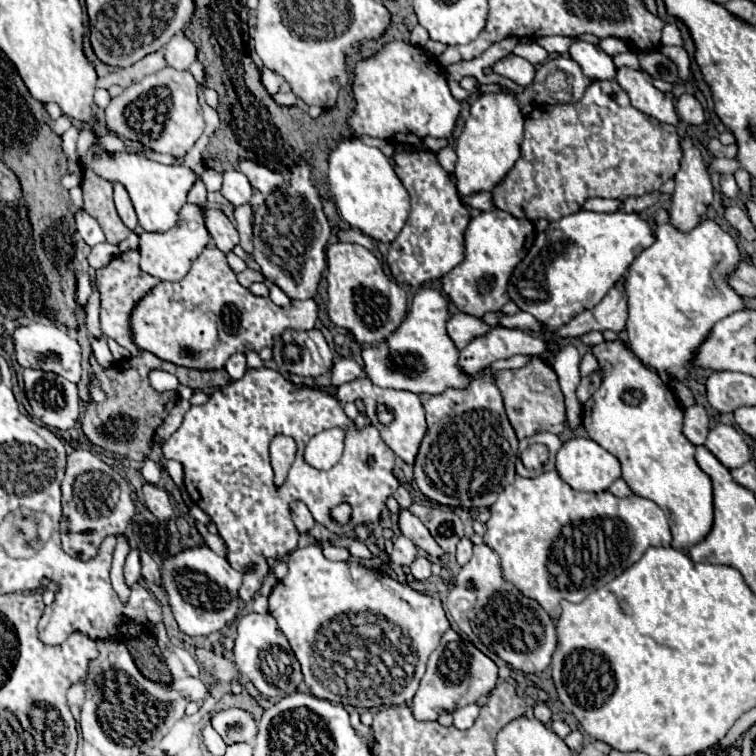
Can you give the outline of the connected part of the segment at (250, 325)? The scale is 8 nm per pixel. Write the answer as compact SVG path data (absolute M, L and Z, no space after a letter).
M214 244L206 248L192 264L190 272L180 282L160 282L150 294L146 294L132 312L132 334L138 348L156 354L162 360L168 360L178 366L194 370L222 370L226 360L236 354L260 352L266 346L274 346L276 336L284 330L310 330L318 318L318 306L314 300L294 300L290 308L276 306L270 298L254 296L248 288L240 286L236 274L226 262L226 254L220 252Z

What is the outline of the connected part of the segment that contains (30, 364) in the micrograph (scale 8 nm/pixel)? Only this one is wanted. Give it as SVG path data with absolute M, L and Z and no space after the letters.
M30 322L26 326L18 326L12 334L14 350L16 350L16 362L22 368L40 368L44 372L56 372L64 376L66 380L78 384L82 376L82 350L76 338L68 336L60 328L44 322Z

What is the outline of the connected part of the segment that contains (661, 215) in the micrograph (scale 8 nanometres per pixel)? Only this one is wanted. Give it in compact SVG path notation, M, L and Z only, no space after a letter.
M658 210L656 242L634 260L624 278L628 296L626 332L630 348L642 364L678 380L690 376L696 352L710 328L744 308L744 298L726 282L740 260L736 242L716 222L702 220L692 232L682 234L670 226L668 212Z

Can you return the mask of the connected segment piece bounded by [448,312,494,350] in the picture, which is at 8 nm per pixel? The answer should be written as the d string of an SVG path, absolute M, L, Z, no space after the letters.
M458 312L448 320L448 334L460 350L466 348L466 344L470 344L470 340L490 332L490 328L494 328L494 326L486 324L484 318L470 316L470 314L464 314L464 312Z

